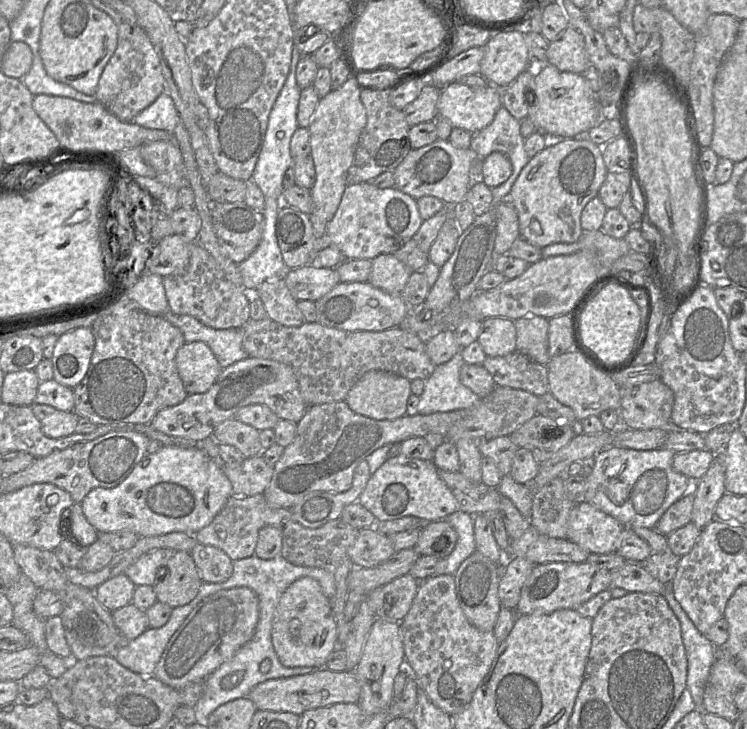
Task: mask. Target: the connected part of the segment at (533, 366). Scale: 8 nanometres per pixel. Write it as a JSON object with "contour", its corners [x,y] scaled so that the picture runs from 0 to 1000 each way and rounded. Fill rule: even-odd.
{"contour":[[[692,480],[677,488],[652,488],[647,502],[660,517],[664,529],[701,535],[720,545],[735,538],[732,502],[712,495]]]}

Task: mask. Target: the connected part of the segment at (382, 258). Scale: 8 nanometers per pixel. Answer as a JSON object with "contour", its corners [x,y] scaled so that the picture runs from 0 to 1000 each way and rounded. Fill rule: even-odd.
{"contour":[[[513,348],[498,355],[498,370],[493,387],[521,403],[535,405],[552,373],[526,348]]]}

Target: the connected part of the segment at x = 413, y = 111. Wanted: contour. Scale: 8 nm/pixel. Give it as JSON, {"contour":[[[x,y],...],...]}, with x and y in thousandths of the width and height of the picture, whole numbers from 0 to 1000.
{"contour":[[[568,112],[560,133],[538,151],[549,174],[566,167],[582,166],[586,159],[585,140],[589,122],[578,114]]]}

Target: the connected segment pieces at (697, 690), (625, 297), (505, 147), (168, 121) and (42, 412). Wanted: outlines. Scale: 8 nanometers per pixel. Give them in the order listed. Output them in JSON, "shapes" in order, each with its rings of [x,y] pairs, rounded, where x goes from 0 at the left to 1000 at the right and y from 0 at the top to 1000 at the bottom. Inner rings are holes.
{"shapes":[[[[897,805],[886,816],[910,853],[913,879],[921,908],[920,945],[933,973],[940,973],[942,947],[957,908],[957,885],[937,868],[906,826]]],[[[815,390],[782,422],[776,435],[778,464],[809,498],[834,495],[843,484],[858,442],[858,428],[841,396]]],[[[671,145],[660,166],[644,180],[633,184],[629,203],[644,217],[661,207],[676,210],[687,228],[684,241],[671,254],[657,258],[664,276],[680,273],[695,237],[710,219],[701,204],[703,191],[696,182],[697,165],[687,160]]],[[[221,125],[178,162],[178,167],[189,174],[221,178],[228,182],[232,182],[241,166],[233,139]]],[[[44,553],[41,558],[63,599],[82,601],[100,594],[106,571],[99,564],[83,564],[52,553]]]]}

